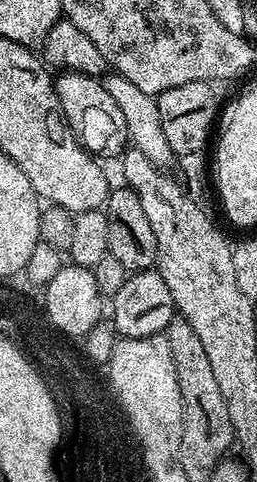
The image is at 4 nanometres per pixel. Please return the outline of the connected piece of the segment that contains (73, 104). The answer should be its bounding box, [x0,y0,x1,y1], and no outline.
[54,71,127,159]

